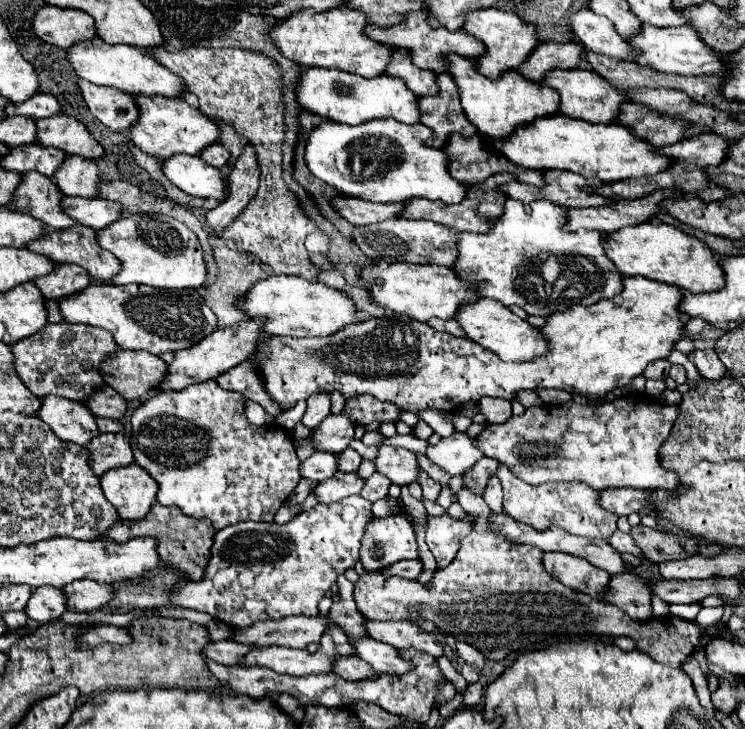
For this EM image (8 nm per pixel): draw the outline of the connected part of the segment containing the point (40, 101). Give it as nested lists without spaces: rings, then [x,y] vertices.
[[[34,94],[30,96],[30,100],[26,102],[20,102],[20,104],[8,104],[4,108],[6,116],[26,116],[26,118],[32,118],[32,120],[38,120],[38,118],[48,118],[48,116],[56,116],[60,112],[60,104],[54,96],[48,96],[48,94]]]

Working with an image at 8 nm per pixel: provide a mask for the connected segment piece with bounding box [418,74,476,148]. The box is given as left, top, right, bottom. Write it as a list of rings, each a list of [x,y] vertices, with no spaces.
[[[438,74],[436,76],[438,84],[438,94],[430,98],[418,98],[418,110],[422,112],[420,124],[428,126],[434,132],[434,144],[438,148],[438,142],[446,142],[446,136],[450,132],[458,132],[464,138],[470,138],[476,134],[476,128],[466,120],[456,84],[448,74]]]

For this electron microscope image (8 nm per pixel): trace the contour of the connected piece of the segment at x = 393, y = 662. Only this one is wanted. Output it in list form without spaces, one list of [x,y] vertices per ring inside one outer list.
[[[348,638],[350,644],[354,644],[354,652],[358,658],[366,660],[374,672],[394,672],[394,674],[402,674],[410,670],[410,662],[406,662],[404,658],[400,658],[400,652],[390,646],[390,644],[382,644],[378,640],[370,640],[370,638]]]

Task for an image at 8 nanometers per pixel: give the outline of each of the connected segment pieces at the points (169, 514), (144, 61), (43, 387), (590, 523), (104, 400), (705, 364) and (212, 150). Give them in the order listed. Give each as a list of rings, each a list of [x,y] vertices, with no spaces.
[[[154,502],[146,518],[118,520],[118,524],[114,524],[114,528],[110,528],[110,532],[106,532],[106,536],[102,538],[110,538],[114,542],[128,542],[138,536],[154,536],[154,540],[158,542],[158,556],[162,556],[162,562],[166,562],[168,566],[176,566],[188,580],[202,580],[210,558],[210,546],[214,534],[216,530],[210,526],[210,520],[184,516],[184,512],[178,510],[176,506],[162,506]]]
[[[94,38],[94,40],[84,40],[82,44],[76,44],[74,48],[68,48],[66,58],[82,80],[88,80],[98,86],[114,86],[130,96],[160,94],[160,96],[172,98],[172,96],[182,96],[184,92],[184,82],[176,74],[168,72],[168,68],[158,64],[148,52],[134,46],[106,44],[104,40]]]
[[[46,324],[34,336],[18,340],[10,346],[14,352],[14,370],[34,396],[56,394],[62,398],[84,402],[104,380],[98,364],[118,350],[110,332],[86,324]]]
[[[500,466],[496,476],[504,488],[504,510],[518,522],[524,522],[536,530],[558,526],[574,536],[592,540],[608,540],[616,530],[618,516],[606,512],[598,502],[598,492],[582,482],[546,482],[542,486],[530,486],[518,480],[506,466]]]
[[[106,384],[102,386],[102,392],[94,392],[94,396],[90,396],[90,400],[86,400],[84,404],[94,412],[94,416],[100,418],[120,420],[126,412],[126,400]]]
[[[712,348],[694,350],[692,354],[688,354],[688,358],[698,368],[700,376],[706,380],[720,380],[726,374],[726,366],[720,362]]]
[[[214,142],[214,144],[208,146],[208,148],[204,148],[198,156],[200,156],[206,164],[210,164],[210,166],[214,166],[214,168],[224,168],[224,166],[228,164],[228,158],[230,158],[228,150],[226,150],[222,144],[218,144],[218,142]]]

